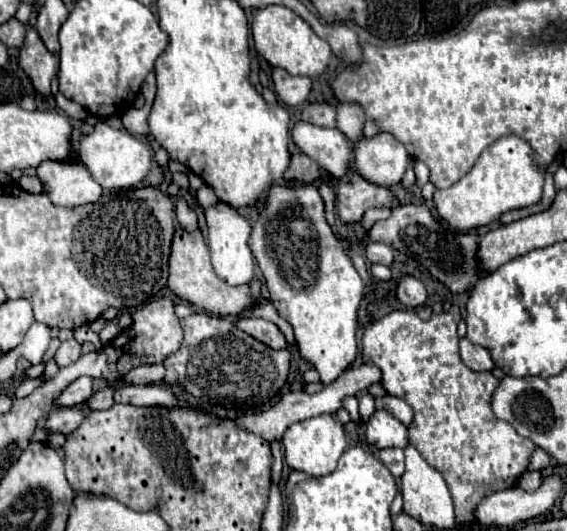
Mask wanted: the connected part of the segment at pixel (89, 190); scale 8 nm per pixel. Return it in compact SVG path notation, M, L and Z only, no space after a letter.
M43 161L37 167L37 177L43 183L43 193L51 197L53 205L67 209L96 203L103 193L81 163Z

